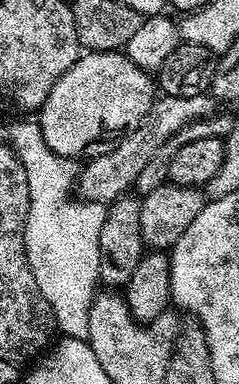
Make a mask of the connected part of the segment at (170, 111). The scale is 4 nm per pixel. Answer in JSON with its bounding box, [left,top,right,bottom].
[80,96,216,204]

